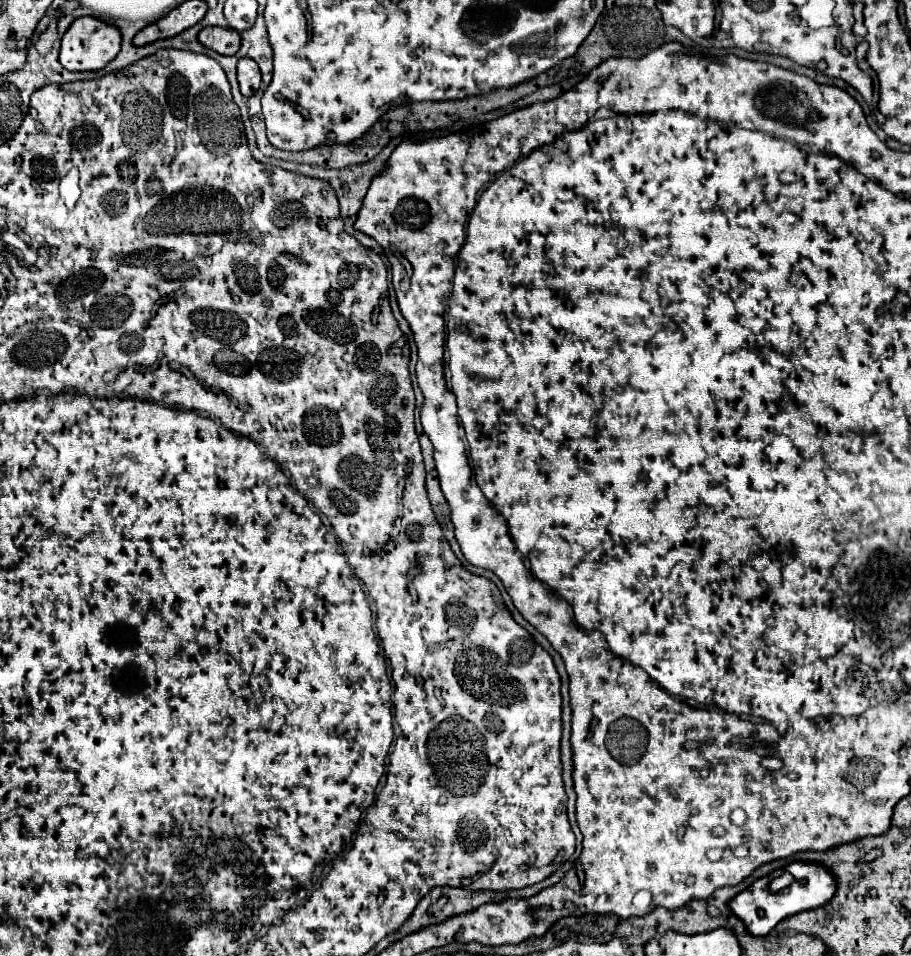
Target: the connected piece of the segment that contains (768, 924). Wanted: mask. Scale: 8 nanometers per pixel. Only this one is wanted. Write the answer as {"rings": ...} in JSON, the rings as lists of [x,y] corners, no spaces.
{"rings":[[[792,862],[788,866],[790,874],[794,876],[796,882],[792,882],[788,888],[780,890],[780,892],[764,892],[764,882],[754,882],[750,888],[742,890],[738,896],[734,896],[730,900],[730,908],[732,912],[744,920],[748,932],[752,932],[754,936],[766,936],[780,920],[794,916],[798,912],[804,910],[812,910],[812,908],[820,908],[824,904],[828,904],[838,888],[836,876],[830,872],[830,868],[824,868],[824,864],[818,862]]]}

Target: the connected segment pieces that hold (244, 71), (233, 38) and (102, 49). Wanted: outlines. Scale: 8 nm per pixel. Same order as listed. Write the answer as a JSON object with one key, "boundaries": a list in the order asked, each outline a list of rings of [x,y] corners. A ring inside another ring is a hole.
{"boundaries":[[[[240,58],[240,62],[238,62],[238,84],[240,84],[240,92],[244,96],[252,96],[260,88],[260,84],[262,84],[260,68],[252,58]]],[[[202,28],[198,40],[224,56],[234,56],[240,48],[240,32],[232,28]]],[[[82,16],[76,18],[66,34],[62,36],[62,48],[60,48],[60,62],[68,70],[100,70],[110,60],[116,58],[122,46],[122,34],[116,26],[106,24],[100,18],[94,16]]]]}

